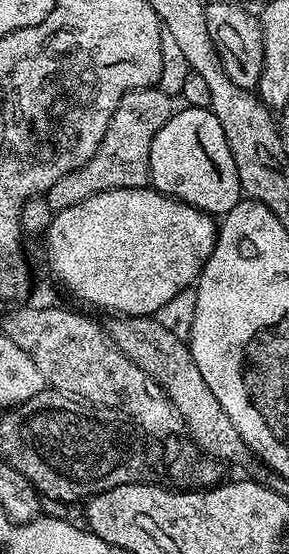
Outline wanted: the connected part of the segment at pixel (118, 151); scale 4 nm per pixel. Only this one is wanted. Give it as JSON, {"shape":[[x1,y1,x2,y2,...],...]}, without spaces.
{"shape":[[157,86,136,88,122,98,107,126,107,134,103,134,99,150,95,150,93,157,82,168,76,168,71,174,63,174,63,178,49,188,47,199,54,210,75,206,108,188,150,187,151,142,155,142,155,134,159,134,175,111,172,98,161,90]]}

